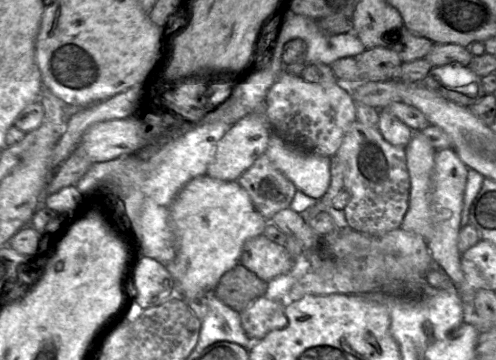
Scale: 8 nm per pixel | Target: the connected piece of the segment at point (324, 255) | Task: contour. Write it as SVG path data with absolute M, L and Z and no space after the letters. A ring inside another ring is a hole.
M290 207L277 212L270 221L289 237L296 238L311 264L310 271L287 294L286 303L307 295L382 294L396 300L410 300L424 292L426 274L437 267L423 236L401 227L383 235L368 235L350 227L318 234Z

